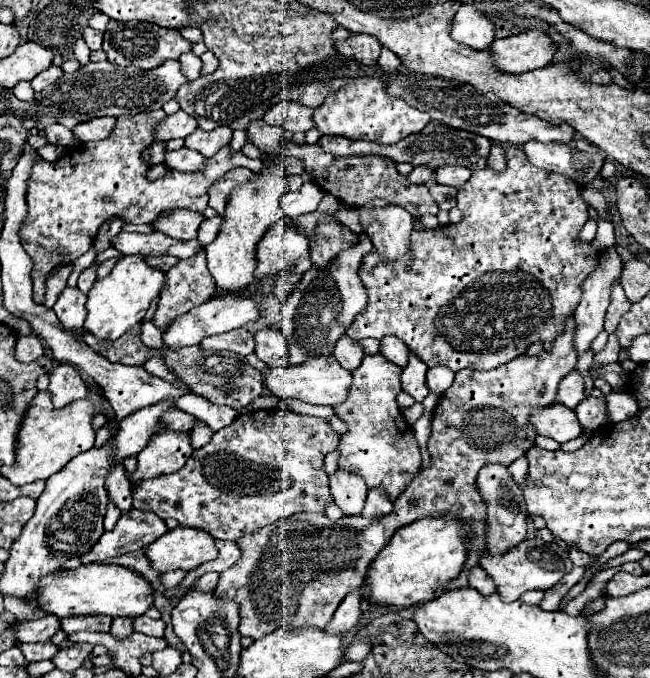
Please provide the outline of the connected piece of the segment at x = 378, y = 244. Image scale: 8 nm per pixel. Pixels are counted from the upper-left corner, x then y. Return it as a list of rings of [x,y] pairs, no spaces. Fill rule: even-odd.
[[[371,199],[369,203],[361,205],[361,217],[365,225],[365,233],[371,237],[373,247],[379,251],[379,255],[385,259],[397,259],[407,253],[409,249],[409,235],[413,231],[413,217],[399,205],[389,205],[385,199]]]

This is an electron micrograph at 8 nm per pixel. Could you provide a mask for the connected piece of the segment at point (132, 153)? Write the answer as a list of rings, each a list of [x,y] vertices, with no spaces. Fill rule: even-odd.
[[[149,111],[141,115],[121,115],[117,119],[115,131],[105,141],[85,143],[83,149],[65,153],[55,163],[43,159],[37,161],[33,173],[29,175],[27,187],[27,217],[21,225],[21,243],[27,255],[33,259],[33,301],[43,303],[45,299],[45,279],[53,267],[61,263],[71,263],[81,257],[89,247],[99,227],[111,217],[123,217],[135,225],[153,223],[163,211],[169,209],[207,209],[207,189],[209,185],[223,177],[233,167],[247,167],[251,171],[261,171],[261,159],[249,159],[243,153],[231,153],[231,147],[217,151],[217,155],[205,161],[203,171],[181,173],[171,171],[157,181],[147,181],[149,163],[143,161],[141,153],[151,145],[151,129],[165,119],[165,111]]]

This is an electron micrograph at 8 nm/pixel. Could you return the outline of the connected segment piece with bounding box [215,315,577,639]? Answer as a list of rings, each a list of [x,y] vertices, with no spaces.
[[[569,315],[569,323],[565,323],[565,331],[559,335],[559,339],[553,341],[553,349],[551,349],[551,351],[545,351],[545,353],[541,353],[541,355],[537,355],[537,357],[521,355],[521,357],[517,357],[517,359],[513,359],[513,361],[509,361],[509,363],[505,363],[505,365],[501,365],[501,367],[497,367],[497,369],[491,369],[491,371],[473,371],[473,369],[463,369],[463,371],[459,371],[459,373],[455,375],[453,385],[439,397],[439,401],[437,401],[437,405],[435,405],[435,409],[433,409],[433,431],[431,431],[429,445],[427,445],[429,455],[431,455],[431,463],[429,463],[427,469],[421,469],[421,471],[415,475],[415,479],[409,483],[409,487],[397,497],[397,501],[393,503],[393,511],[391,511],[389,515],[385,515],[385,519],[375,519],[375,521],[373,521],[373,519],[363,519],[361,515],[357,515],[357,517],[343,517],[343,519],[331,523],[329,517],[327,517],[327,515],[321,515],[321,513],[295,513],[295,515],[291,515],[291,517],[285,517],[285,519],[281,519],[281,521],[273,523],[273,525],[267,525],[267,527],[263,527],[263,529],[259,529],[259,531],[255,531],[255,533],[249,533],[249,535],[241,537],[241,539],[237,541],[237,545],[239,545],[239,549],[241,549],[241,557],[239,557],[239,561],[237,561],[231,569],[227,569],[227,571],[223,571],[223,573],[219,575],[219,583],[217,583],[217,589],[215,589],[217,595],[235,599],[235,601],[239,603],[239,613],[241,613],[241,635],[247,635],[247,637],[251,637],[251,639],[261,639],[263,635],[275,631],[277,627],[283,627],[283,629],[305,629],[305,627],[323,629],[323,627],[329,623],[329,619],[333,617],[333,613],[335,613],[335,609],[339,607],[341,599],[343,599],[349,591],[357,591],[357,589],[361,587],[361,583],[363,583],[363,579],[365,579],[365,575],[367,575],[369,563],[371,563],[371,561],[377,557],[377,553],[389,543],[389,539],[393,537],[393,533],[395,533],[397,529],[401,529],[401,527],[405,527],[405,525],[409,525],[409,523],[421,519],[421,517],[439,517],[439,515],[451,513],[453,517],[459,517],[459,519],[463,519],[463,521],[483,521],[483,519],[485,519],[485,503],[483,503],[483,499],[481,499],[481,495],[479,495],[479,489],[475,489],[475,477],[477,477],[479,469],[481,469],[485,463],[511,465],[515,459],[519,459],[523,453],[527,453],[527,451],[531,449],[531,445],[535,443],[537,433],[535,433],[533,425],[529,423],[527,413],[531,413],[533,409],[547,407],[547,405],[553,405],[553,403],[555,403],[557,385],[559,385],[559,381],[561,381],[569,371],[573,371],[575,361],[577,361],[577,351],[573,351],[573,315]]]

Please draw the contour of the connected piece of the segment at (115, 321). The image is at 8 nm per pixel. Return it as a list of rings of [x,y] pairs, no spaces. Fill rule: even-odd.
[[[127,255],[117,261],[113,271],[105,279],[97,279],[87,295],[87,317],[85,331],[95,335],[97,339],[115,341],[123,333],[127,333],[133,325],[143,321],[145,311],[153,297],[157,297],[165,285],[165,273],[159,269],[151,269],[143,261],[145,257]]]

